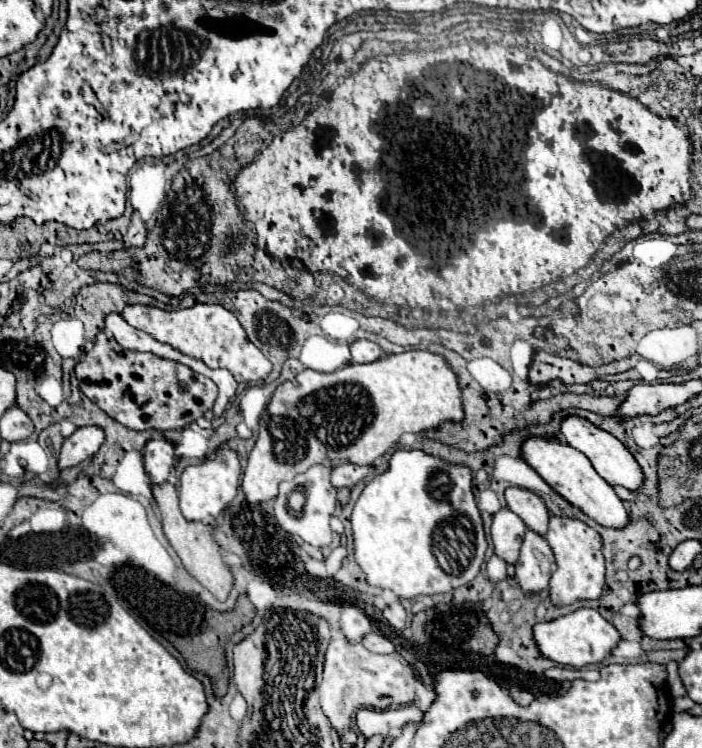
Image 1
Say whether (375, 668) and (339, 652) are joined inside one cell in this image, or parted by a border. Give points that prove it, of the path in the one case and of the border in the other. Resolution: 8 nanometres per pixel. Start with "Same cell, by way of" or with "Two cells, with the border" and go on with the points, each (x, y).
Same cell, by way of (357, 661)

